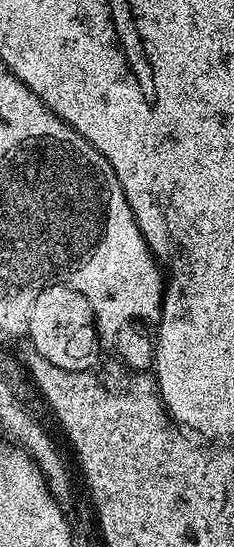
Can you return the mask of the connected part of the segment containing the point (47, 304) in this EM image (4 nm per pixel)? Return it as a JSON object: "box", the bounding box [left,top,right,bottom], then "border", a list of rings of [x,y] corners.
{"box":[27,284,100,372],"border":[[[53,284],[45,287],[33,302],[31,314],[28,318],[27,338],[30,338],[30,345],[41,354],[43,358],[63,370],[72,372],[88,372],[95,368],[99,358],[100,332],[97,330],[96,316],[91,310],[90,303],[81,291],[75,290],[63,284]]]}

